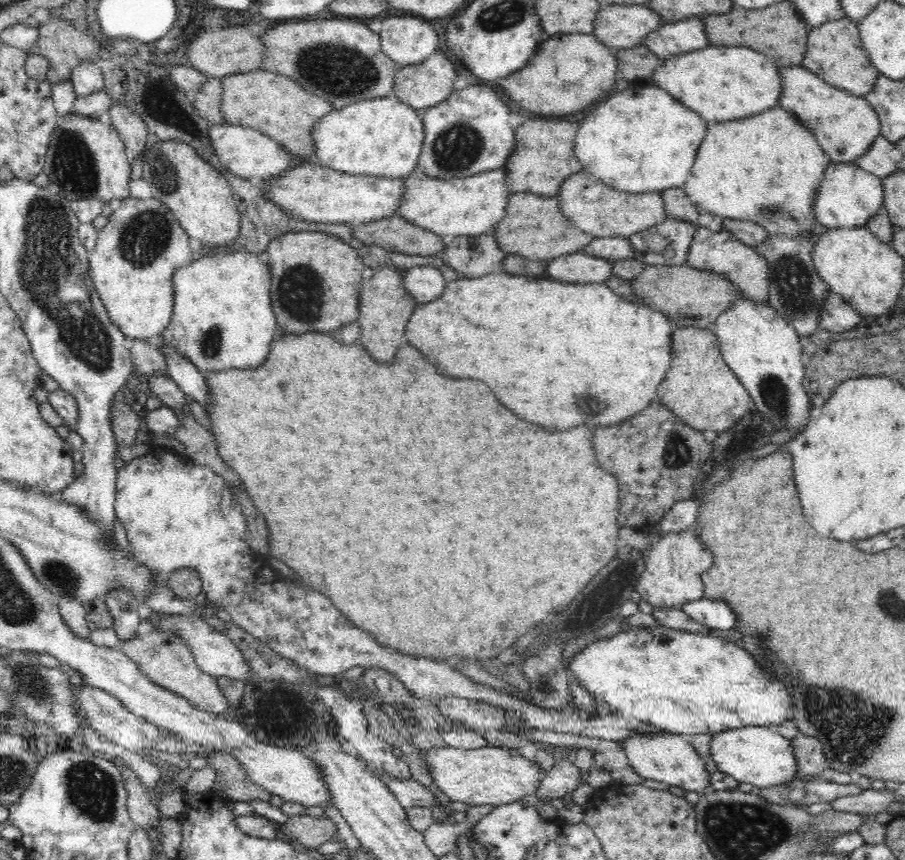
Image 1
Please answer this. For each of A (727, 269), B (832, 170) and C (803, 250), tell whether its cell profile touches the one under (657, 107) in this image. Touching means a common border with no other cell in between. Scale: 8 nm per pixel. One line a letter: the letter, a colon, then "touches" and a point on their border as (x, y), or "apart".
A: apart
B: apart
C: apart

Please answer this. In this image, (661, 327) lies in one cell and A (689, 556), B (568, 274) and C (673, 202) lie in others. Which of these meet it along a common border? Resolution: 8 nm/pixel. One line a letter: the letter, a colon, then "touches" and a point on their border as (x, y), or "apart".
A: apart
B: touches (573, 282)
C: apart

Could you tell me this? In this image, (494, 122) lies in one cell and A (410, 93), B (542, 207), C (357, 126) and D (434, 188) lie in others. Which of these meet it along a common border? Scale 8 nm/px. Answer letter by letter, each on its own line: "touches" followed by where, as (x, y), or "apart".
A: touches (438, 102)
B: apart
C: touches (422, 140)
D: touches (456, 177)

